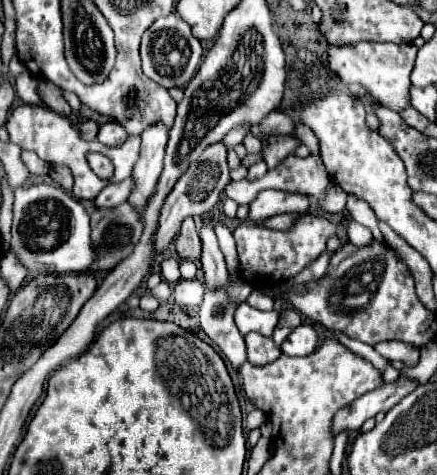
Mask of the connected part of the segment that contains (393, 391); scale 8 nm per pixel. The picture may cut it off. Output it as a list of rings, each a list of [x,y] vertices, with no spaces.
[[[399,376],[395,384],[383,384],[365,396],[357,398],[351,406],[339,410],[333,420],[333,430],[351,430],[357,432],[365,420],[373,418],[377,412],[387,412],[391,410],[403,396],[407,396],[411,390],[415,390],[415,382]]]

